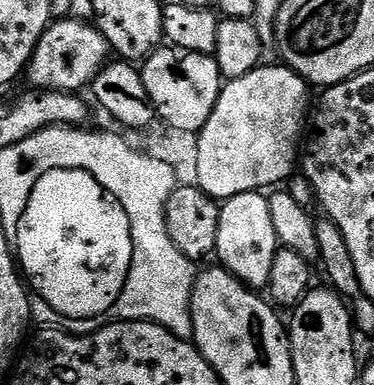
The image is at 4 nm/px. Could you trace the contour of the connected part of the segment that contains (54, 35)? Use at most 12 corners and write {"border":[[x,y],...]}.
{"border":[[57,19],[27,66],[37,91],[80,94],[111,50],[96,24]]}

